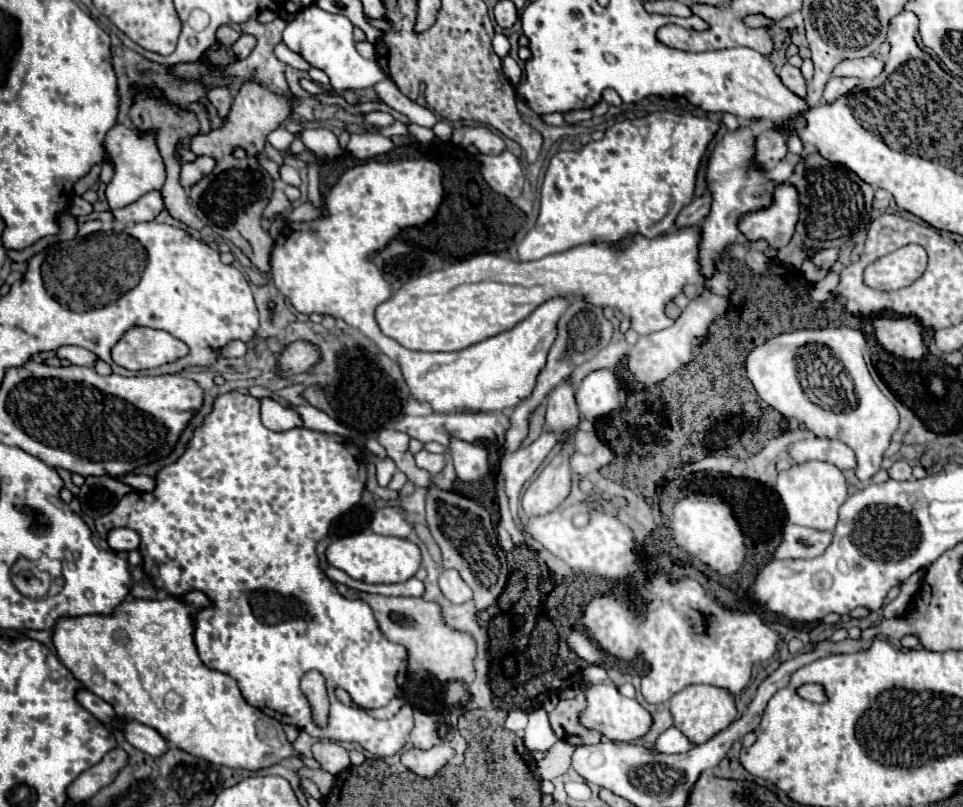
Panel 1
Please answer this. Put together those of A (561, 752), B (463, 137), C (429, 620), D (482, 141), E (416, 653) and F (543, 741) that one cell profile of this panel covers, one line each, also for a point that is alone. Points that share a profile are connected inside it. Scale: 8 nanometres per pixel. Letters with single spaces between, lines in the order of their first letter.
A
B D
C E
F

